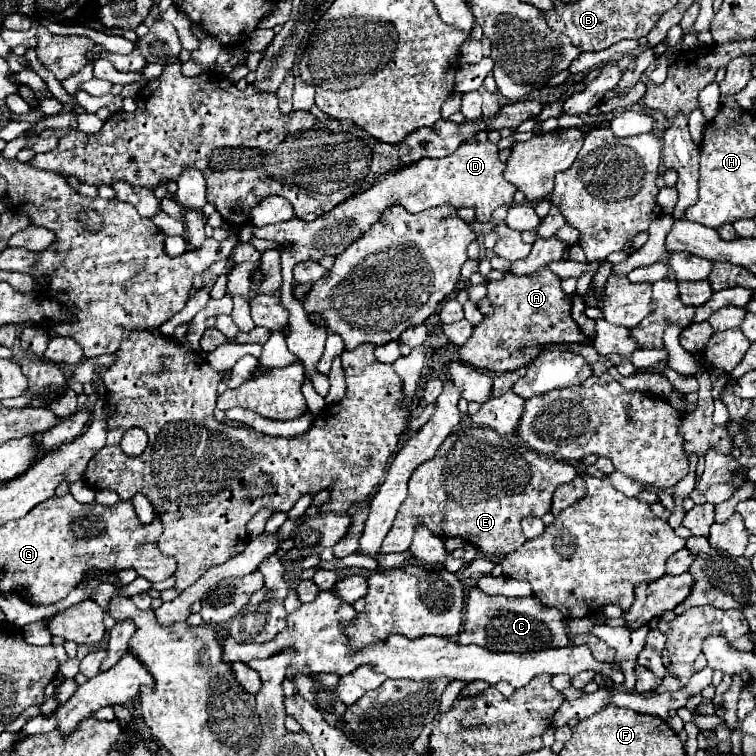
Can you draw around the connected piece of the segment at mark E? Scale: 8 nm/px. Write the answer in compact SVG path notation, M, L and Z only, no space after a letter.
M460 428L458 432L452 432L438 452L434 454L432 460L420 464L410 476L408 482L408 498L402 502L398 516L394 520L394 526L390 528L388 536L382 542L382 554L388 552L404 552L410 548L410 540L414 536L414 528L418 524L430 528L436 536L448 538L448 536L458 536L482 552L500 552L508 554L514 552L524 544L524 534L522 534L522 518L524 516L544 516L550 512L550 502L552 494L558 486L572 482L576 476L576 468L568 462L538 454L536 450L528 448L518 440L516 436L502 436L490 428Z

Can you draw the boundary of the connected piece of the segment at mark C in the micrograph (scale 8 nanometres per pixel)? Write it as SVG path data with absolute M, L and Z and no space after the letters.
M478 586L468 590L464 632L458 636L458 644L478 644L492 652L536 652L546 648L568 646L566 620L556 608L544 606L536 596L532 598L506 598L484 594Z

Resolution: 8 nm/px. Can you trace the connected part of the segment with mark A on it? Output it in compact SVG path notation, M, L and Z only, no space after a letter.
M542 268L542 272L536 272L534 276L516 276L508 272L502 280L488 282L486 288L488 288L486 298L478 302L478 310L484 314L484 320L478 326L474 326L472 338L464 344L464 348L460 346L458 358L462 362L468 362L474 368L486 368L500 374L530 364L530 360L534 360L534 356L538 356L544 350L544 346L572 344L572 342L590 344L590 338L582 334L578 324L570 316L572 296L560 288L560 278L552 274L548 268Z

